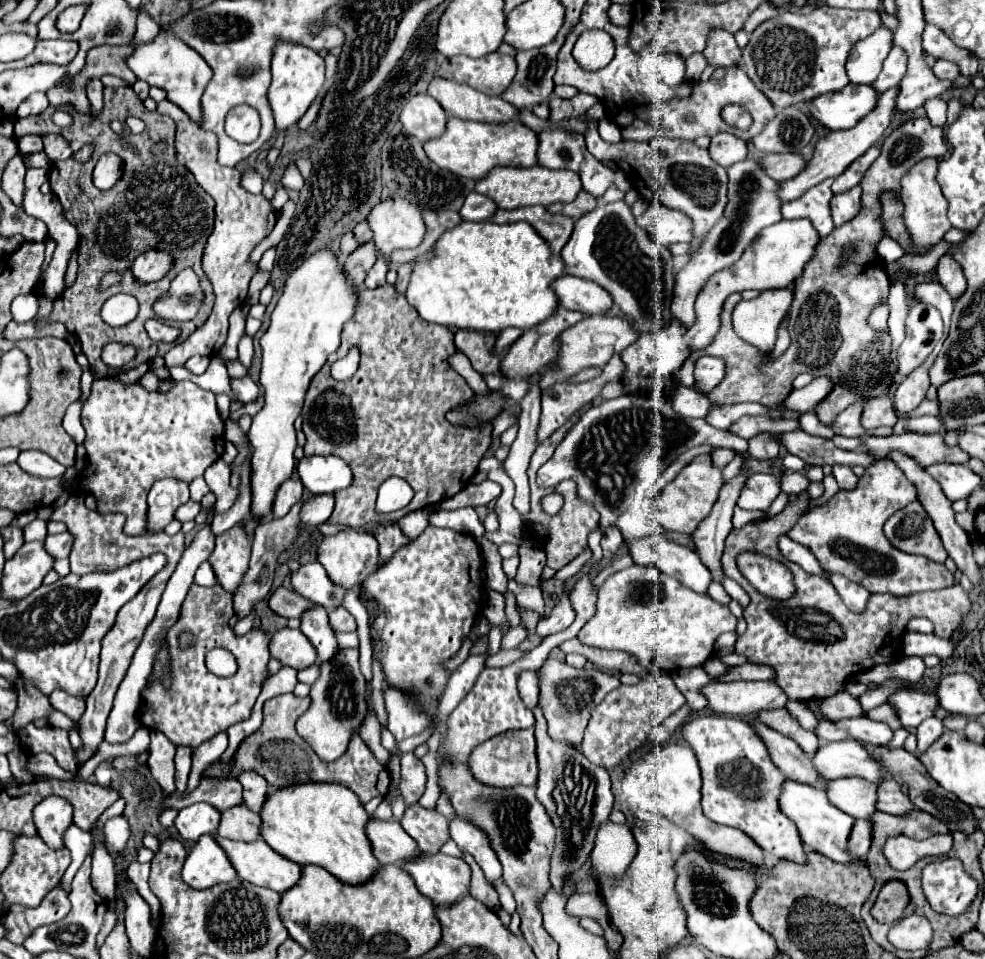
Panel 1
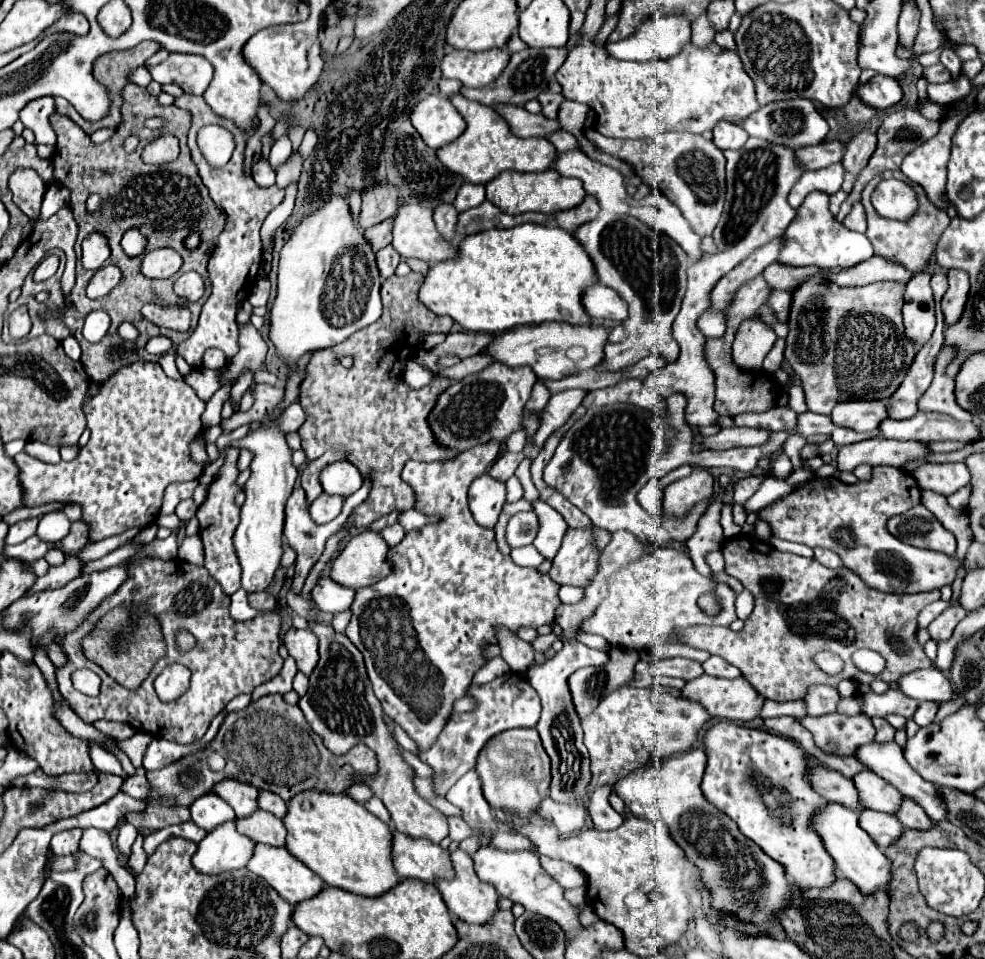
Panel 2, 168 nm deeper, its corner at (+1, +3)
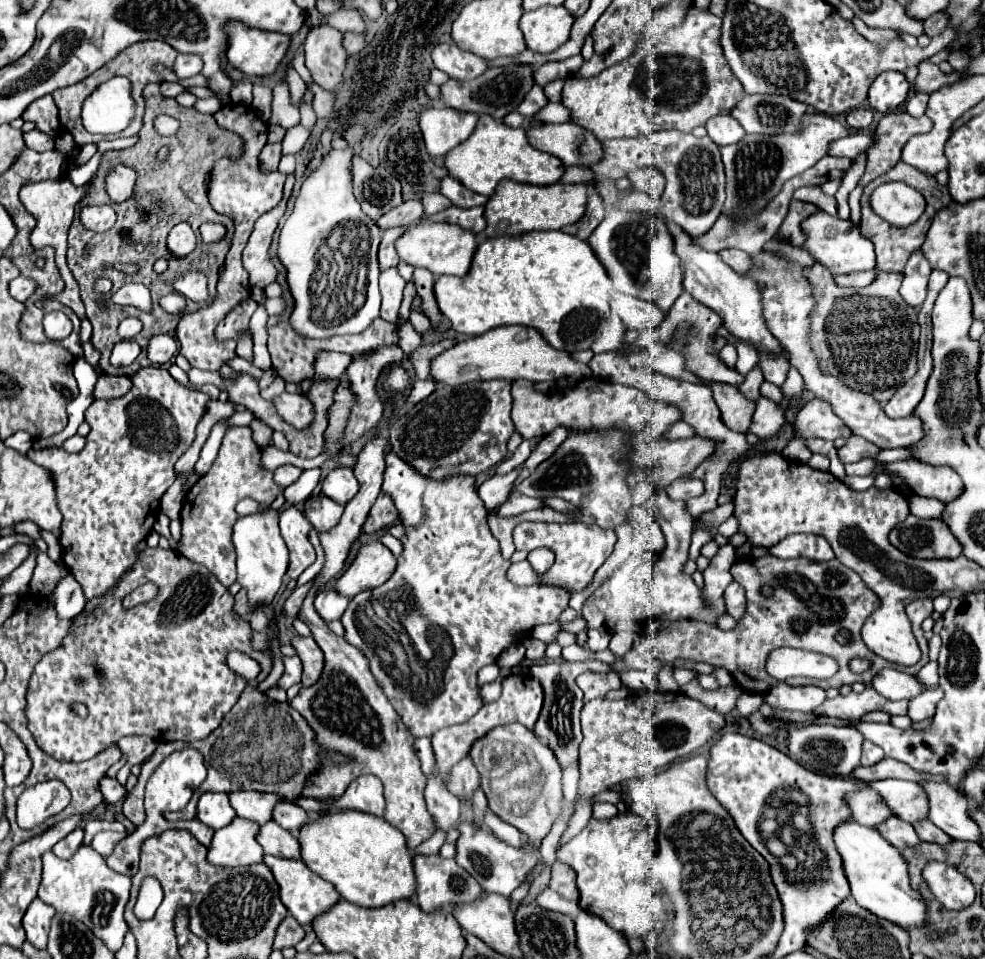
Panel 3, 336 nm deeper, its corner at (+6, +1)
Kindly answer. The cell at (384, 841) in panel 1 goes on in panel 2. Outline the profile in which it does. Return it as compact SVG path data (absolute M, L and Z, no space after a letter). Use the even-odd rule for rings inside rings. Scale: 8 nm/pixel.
M391 825L393 835L393 867L399 877L413 877L435 883L437 877L453 877L449 851L431 843L429 839L411 839Z

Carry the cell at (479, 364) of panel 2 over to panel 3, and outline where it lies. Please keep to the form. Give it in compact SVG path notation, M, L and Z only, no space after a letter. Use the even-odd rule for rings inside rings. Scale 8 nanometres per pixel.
M418 379L418 381L412 385L410 395L406 397L406 405L408 405L408 403L410 403L410 405L416 405L418 401L426 399L434 389L436 389L434 381L420 381L420 379Z

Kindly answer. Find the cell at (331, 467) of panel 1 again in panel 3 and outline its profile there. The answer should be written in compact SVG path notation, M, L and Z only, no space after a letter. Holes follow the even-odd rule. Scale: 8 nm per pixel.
M340 467L328 473L322 483L322 493L340 505L346 505L358 493L358 481L348 467Z

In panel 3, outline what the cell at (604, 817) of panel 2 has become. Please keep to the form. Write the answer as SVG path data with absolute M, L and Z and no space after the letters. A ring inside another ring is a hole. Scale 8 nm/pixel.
M596 803L594 805L594 817L602 817L602 819L606 819L606 817L614 817L618 813L618 809L616 809L616 805L612 805L612 803Z

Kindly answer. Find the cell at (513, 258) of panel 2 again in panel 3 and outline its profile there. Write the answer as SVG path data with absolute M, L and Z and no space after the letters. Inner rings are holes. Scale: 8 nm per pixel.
M534 231L534 233L526 233L522 237L494 237L494 239L484 239L474 255L472 267L468 271L466 277L452 277L452 275L442 275L436 283L434 283L434 293L436 293L436 301L440 311L448 317L448 321L452 323L452 329L462 333L462 335L474 335L474 333L486 333L494 327L502 327L502 325L522 325L522 327L534 327L550 347L558 349L558 351L566 351L566 353L574 353L574 351L582 351L582 349L590 349L590 345L596 341L596 337L600 337L602 331L606 333L606 325L612 321L622 321L618 315L612 313L612 307L608 301L612 301L612 295L630 295L622 289L618 289L614 285L614 279L608 277L604 265L598 261L598 257L594 255L592 247L588 245L588 241L578 239L574 235L568 235L564 231Z

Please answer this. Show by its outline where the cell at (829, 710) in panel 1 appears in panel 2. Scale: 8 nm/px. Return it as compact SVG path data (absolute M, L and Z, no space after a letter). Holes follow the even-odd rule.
M819 685L819 687L811 687L809 695L805 695L805 701L807 701L807 713L819 717L819 715L835 713L841 701L841 695L835 687Z

